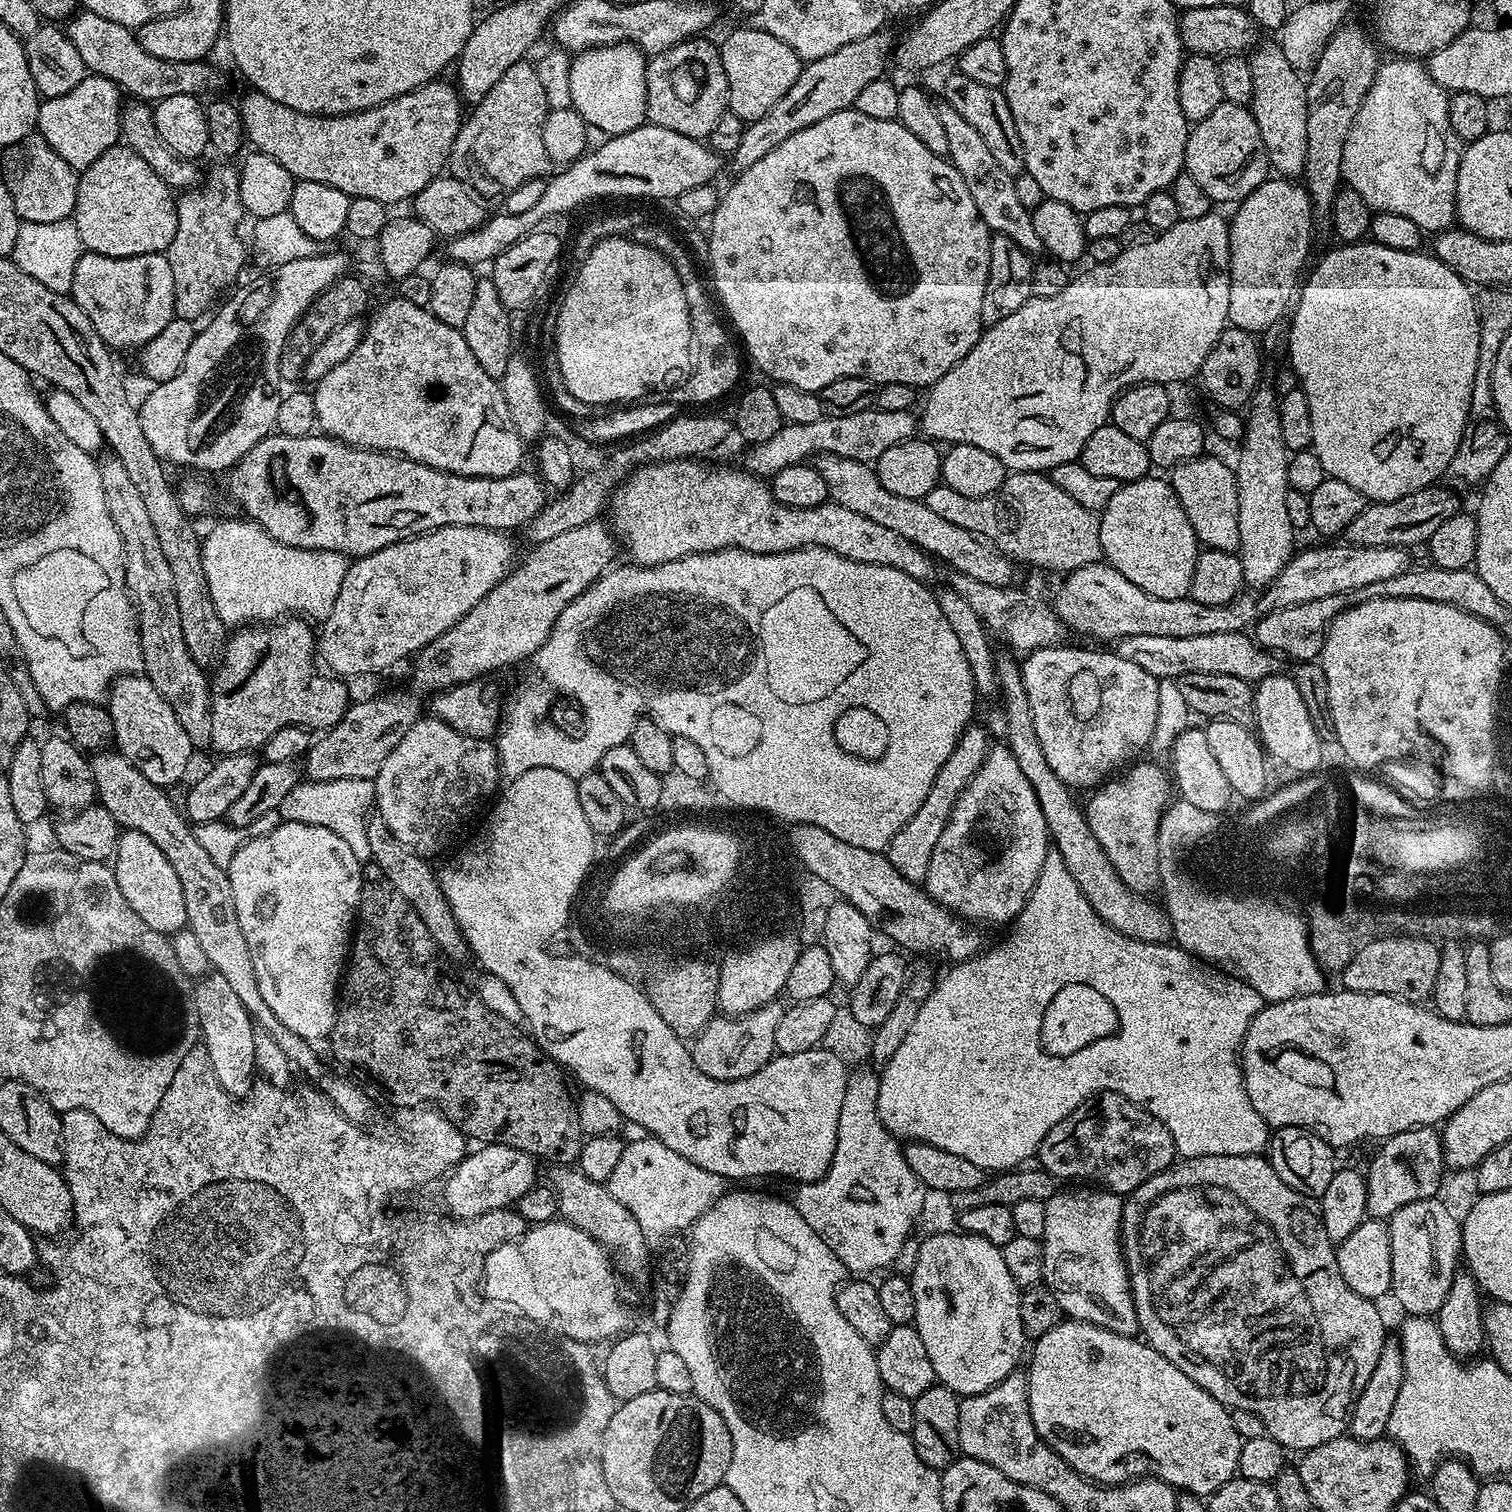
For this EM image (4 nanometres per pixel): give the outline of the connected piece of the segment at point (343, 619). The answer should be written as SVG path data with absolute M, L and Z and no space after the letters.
M442 526L435 528L429 532L422 533L421 536L412 536L409 540L402 542L394 542L390 546L386 546L382 550L378 550L369 556L361 556L353 559L349 563L346 574L342 578L342 586L338 590L338 598L334 598L334 606L330 610L328 617L322 621L321 630L318 632L318 639L314 649L315 655L325 664L327 671L337 678L349 678L348 676L368 676L371 672L384 672L387 668L395 666L399 660L415 657L420 651L427 646L428 643L434 642L439 635L446 634L446 630L450 630L450 626L454 626L466 614L470 614L470 610L474 610L474 606L478 606L478 602L482 602L482 598L486 598L486 594L490 594L490 590L494 590L494 586L498 586L498 582L502 582L512 571L514 567L514 559L512 560L512 540L511 535L504 532L495 532L492 528L479 528L478 526Z

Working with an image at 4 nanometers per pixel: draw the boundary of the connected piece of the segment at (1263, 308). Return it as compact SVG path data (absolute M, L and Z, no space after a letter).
M1269 178L1262 182L1262 186L1255 188L1246 199L1239 201L1234 211L1236 213L1228 220L1228 323L1231 327L1261 334L1260 332L1266 331L1271 324L1278 323L1283 316L1285 319L1286 313L1293 307L1294 297L1302 283L1302 273L1309 263L1308 250L1312 246L1312 220L1314 221L1312 200L1303 183L1293 182L1288 178Z

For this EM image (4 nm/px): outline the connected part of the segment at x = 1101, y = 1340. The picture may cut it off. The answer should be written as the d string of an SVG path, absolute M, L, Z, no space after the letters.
M1064 1318L1061 1319L1058 1326L1054 1326L1054 1330L1042 1334L1042 1338L1031 1345L1030 1356L1031 1352L1032 1361L1029 1362L1028 1368L1026 1367L1026 1375L1030 1418L1034 1422L1034 1430L1038 1430L1038 1434L1047 1448L1056 1452L1078 1475L1085 1476L1093 1484L1123 1486L1143 1477L1145 1475L1144 1460L1149 1460L1150 1463L1156 1464L1151 1472L1155 1479L1166 1481L1180 1492L1193 1492L1198 1497L1208 1498L1213 1492L1217 1492L1227 1480L1231 1480L1237 1475L1236 1467L1242 1441L1238 1430L1234 1430L1231 1411L1219 1404L1209 1392L1202 1390L1202 1386L1198 1386L1193 1380L1186 1378L1186 1374L1182 1374L1182 1370L1178 1370L1178 1366L1174 1366L1166 1358L1162 1358L1162 1354L1158 1354L1158 1350L1154 1350L1143 1339L1119 1336L1110 1330L1087 1324L1081 1320Z

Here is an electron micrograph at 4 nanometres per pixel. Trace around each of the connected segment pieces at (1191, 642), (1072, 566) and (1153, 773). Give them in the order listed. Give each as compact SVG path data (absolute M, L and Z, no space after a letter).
M1222 632L1192 637L1129 635L1115 643L1114 651L1156 679L1185 676L1187 673L1230 674L1256 684L1280 671L1281 657L1268 652L1246 632Z
M1014 472L1005 475L1002 486L994 490L989 496L970 498L966 494L958 494L958 490L950 490L943 482L936 485L930 494L924 496L924 504L934 510L953 526L962 526L962 530L970 530L976 536L983 538L1002 553L1003 556L1013 561L1021 560L1024 564L1033 564L1036 568L1045 568L1048 572L1062 572L1069 574L1080 567L1101 563L1104 551L1100 537L1099 515L1086 506L1078 506L1070 494L1065 494L1052 480L1051 475L1042 472Z
M1136 762L1115 778L1109 778L1091 793L1084 808L1094 838L1102 846L1114 870L1134 892L1152 894L1160 883L1160 861L1157 855L1157 825L1170 804L1170 776L1156 764Z

